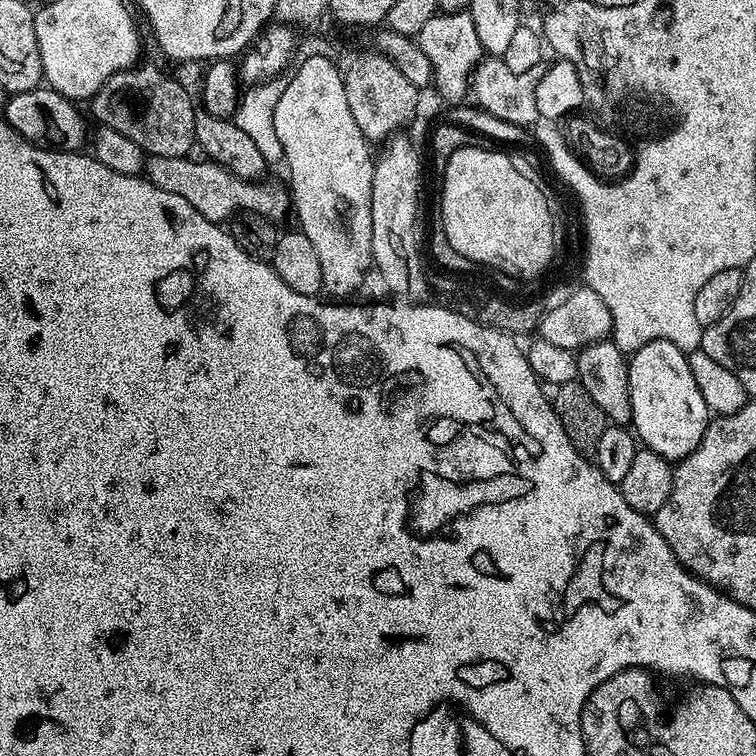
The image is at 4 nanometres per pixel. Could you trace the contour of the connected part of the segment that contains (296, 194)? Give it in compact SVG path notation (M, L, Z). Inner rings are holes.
M307 56L301 59L301 64L297 66L296 73L292 77L287 77L284 89L282 90L282 98L278 100L278 106L274 106L274 134L278 134L278 142L280 143L282 149L282 160L286 165L288 163L288 180L286 179L287 187L290 189L290 204L294 209L294 216L296 212L296 220L298 223L299 231L306 234L306 238L310 238L310 242L314 242L314 250L318 250L318 263L322 266L322 282L324 283L323 291L327 293L329 297L332 298L348 298L351 292L356 292L360 288L360 283L364 280L364 275L367 274L368 268L373 267L372 262L372 223L370 222L370 194L372 193L372 166L374 163L374 152L371 152L369 141L365 140L362 130L358 130L358 122L354 122L354 114L350 114L350 105L346 102L346 86L344 85L344 73L338 67L337 61L326 58L325 56Z

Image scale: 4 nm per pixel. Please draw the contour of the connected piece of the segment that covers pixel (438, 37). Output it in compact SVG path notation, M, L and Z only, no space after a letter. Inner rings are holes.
M467 10L463 12L437 11L435 16L422 26L422 30L415 36L417 44L422 46L422 54L430 60L432 67L432 84L436 92L448 102L460 102L464 95L470 92L472 73L485 55L482 42L478 42L478 34L474 27L474 18Z

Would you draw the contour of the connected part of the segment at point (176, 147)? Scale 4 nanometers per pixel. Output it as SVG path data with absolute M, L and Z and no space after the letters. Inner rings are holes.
M140 62L108 76L95 89L92 98L92 112L100 119L99 123L118 130L118 134L130 138L130 142L138 142L140 149L148 156L187 156L190 146L196 143L194 116L197 107L193 93L191 96L174 77L167 76L155 63Z

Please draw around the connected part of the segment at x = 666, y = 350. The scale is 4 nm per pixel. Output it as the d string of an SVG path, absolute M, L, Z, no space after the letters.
M649 339L642 347L639 348L639 350L637 350L637 352L631 353L630 359L628 360L628 389L630 390L630 410L632 411L630 424L634 429L635 435L638 437L639 443L643 445L647 451L658 454L670 462L679 462L688 457L688 455L691 454L698 445L700 445L702 434L708 428L710 411L705 399L702 398L701 391L698 390L697 383L694 382L694 377L690 372L690 362L688 361L685 349L680 349L672 340Z

